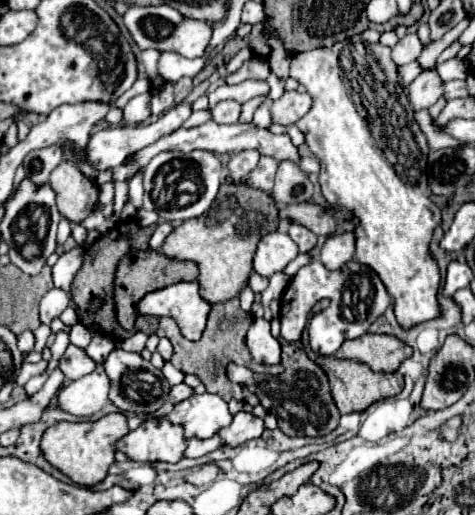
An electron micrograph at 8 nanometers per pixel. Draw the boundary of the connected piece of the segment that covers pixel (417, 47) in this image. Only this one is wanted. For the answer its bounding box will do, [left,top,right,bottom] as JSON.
[392,33,422,65]

